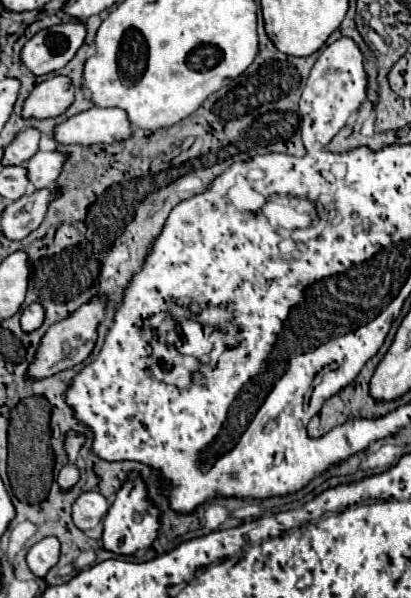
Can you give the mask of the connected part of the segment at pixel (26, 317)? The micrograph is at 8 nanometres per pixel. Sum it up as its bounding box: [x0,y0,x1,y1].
[21,303,45,331]

